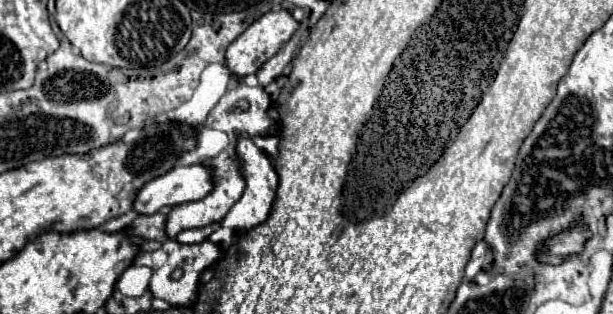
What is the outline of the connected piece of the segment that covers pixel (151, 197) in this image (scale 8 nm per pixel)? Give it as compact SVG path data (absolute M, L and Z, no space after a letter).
M189 165L189 167L175 167L165 175L159 175L143 189L139 189L133 211L139 215L153 215L161 207L175 207L181 203L203 199L211 191L211 171L205 165Z

